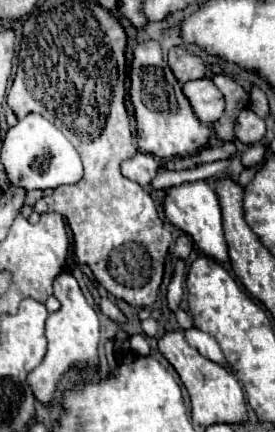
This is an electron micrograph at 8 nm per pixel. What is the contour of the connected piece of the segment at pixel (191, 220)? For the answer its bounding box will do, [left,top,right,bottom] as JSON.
[164,181,230,263]

